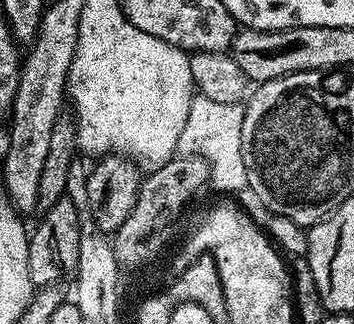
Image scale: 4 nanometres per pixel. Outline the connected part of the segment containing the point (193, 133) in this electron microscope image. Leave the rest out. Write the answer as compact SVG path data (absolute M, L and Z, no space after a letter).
M197 93L190 104L186 124L178 139L180 154L197 154L206 160L211 189L221 190L224 196L232 196L235 190L247 187L246 164L242 164L242 120L244 106L241 103L222 104Z

